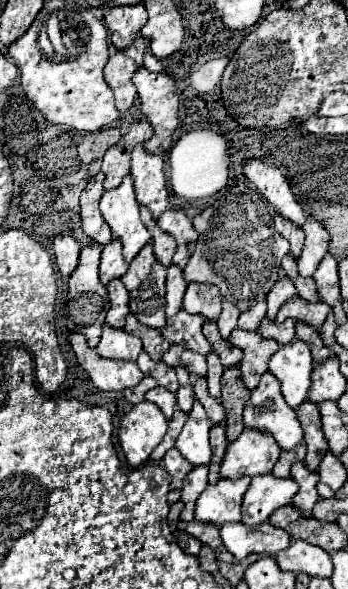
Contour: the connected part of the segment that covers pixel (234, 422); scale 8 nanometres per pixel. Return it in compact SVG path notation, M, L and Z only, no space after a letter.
M226 368L224 376L222 376L222 404L226 408L226 436L228 442L234 442L242 430L244 430L244 422L242 422L242 410L246 406L246 402L250 400L250 390L244 386L242 378L240 378L240 368Z

